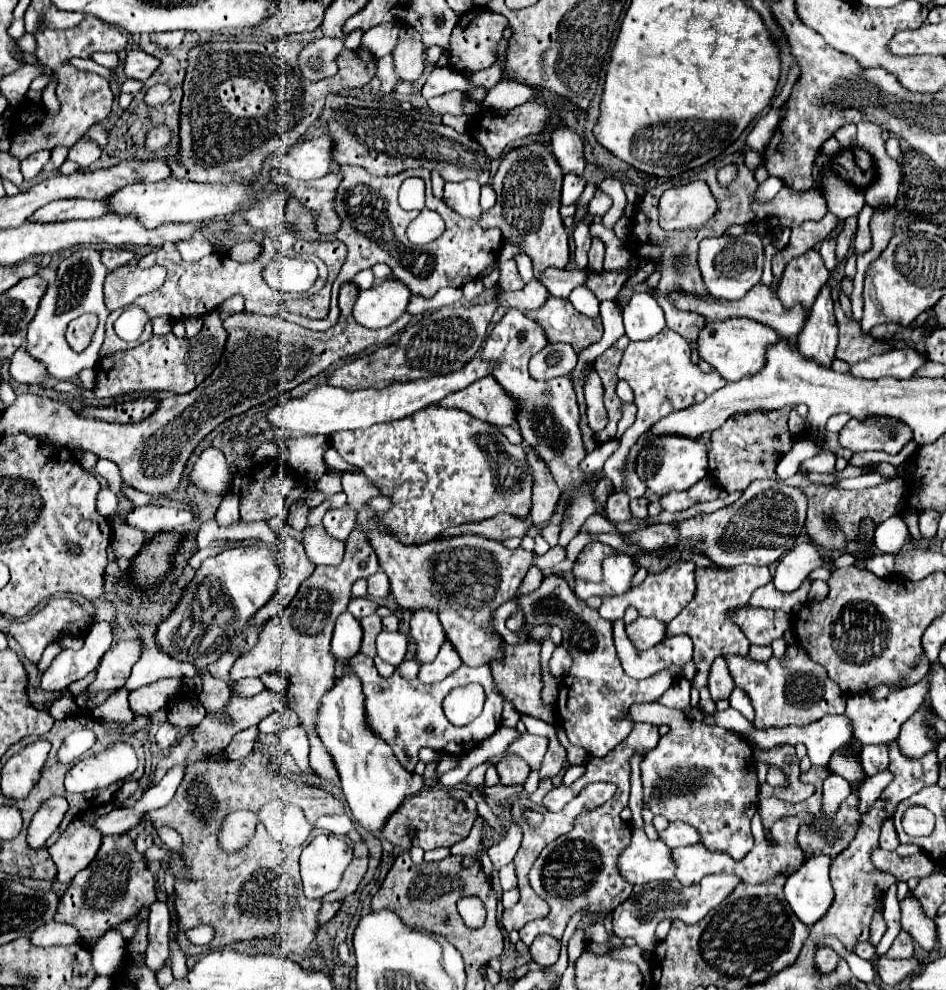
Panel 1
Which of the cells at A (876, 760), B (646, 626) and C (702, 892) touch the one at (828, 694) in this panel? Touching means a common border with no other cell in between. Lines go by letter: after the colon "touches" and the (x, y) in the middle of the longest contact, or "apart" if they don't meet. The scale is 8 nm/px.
A: apart
B: apart
C: apart

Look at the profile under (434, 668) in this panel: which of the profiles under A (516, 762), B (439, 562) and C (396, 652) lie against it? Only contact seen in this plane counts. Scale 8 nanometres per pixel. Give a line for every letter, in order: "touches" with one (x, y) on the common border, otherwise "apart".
A: apart
B: touches (455, 650)
C: apart

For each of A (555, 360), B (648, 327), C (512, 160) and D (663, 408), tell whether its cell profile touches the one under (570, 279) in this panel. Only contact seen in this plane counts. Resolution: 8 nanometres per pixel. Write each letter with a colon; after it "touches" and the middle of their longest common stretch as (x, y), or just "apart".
A: apart
B: apart
C: touches (552, 267)
D: apart

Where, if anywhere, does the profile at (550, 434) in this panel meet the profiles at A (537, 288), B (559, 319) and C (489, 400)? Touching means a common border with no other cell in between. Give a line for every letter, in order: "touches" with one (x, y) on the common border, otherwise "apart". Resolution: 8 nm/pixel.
A: touches (515, 308)
B: touches (537, 324)
C: touches (509, 394)

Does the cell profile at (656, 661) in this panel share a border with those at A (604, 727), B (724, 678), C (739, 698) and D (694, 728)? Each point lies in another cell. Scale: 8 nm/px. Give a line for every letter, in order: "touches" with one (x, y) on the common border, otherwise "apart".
A: touches (623, 667)
B: apart
C: apart
D: apart

